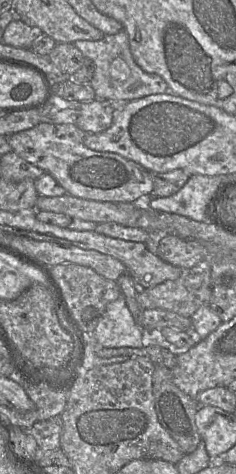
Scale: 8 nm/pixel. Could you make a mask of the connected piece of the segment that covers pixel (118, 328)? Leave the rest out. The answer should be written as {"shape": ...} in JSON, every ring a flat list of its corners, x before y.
{"shape":[[124,296,108,304,94,336,104,348,142,348,148,341,148,335,135,322]]}

